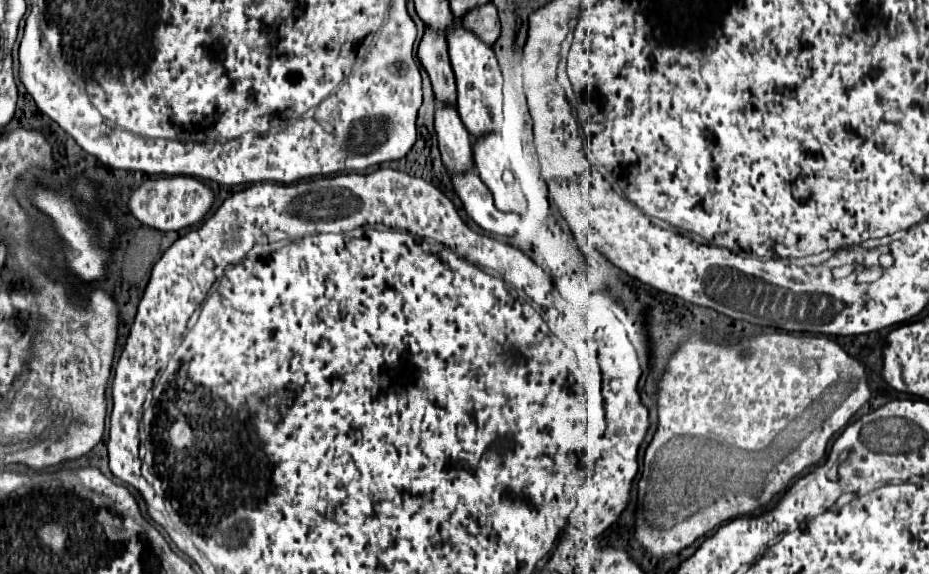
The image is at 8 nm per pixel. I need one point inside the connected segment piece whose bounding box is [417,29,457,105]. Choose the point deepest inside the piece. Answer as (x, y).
(432, 53)

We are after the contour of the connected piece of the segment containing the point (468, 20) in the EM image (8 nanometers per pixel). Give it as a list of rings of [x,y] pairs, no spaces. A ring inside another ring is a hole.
[[[493,3],[481,5],[479,9],[473,9],[471,13],[467,13],[463,17],[463,27],[471,33],[475,33],[481,41],[485,41],[487,45],[493,45],[501,33],[499,27],[499,19],[497,19],[497,9]]]

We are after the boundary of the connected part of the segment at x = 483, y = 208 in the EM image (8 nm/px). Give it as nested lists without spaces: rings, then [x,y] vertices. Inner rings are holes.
[[[469,171],[465,175],[453,175],[453,187],[463,201],[467,215],[483,229],[493,235],[511,237],[521,217],[515,213],[503,213],[493,205],[491,191],[483,185],[477,171]]]

